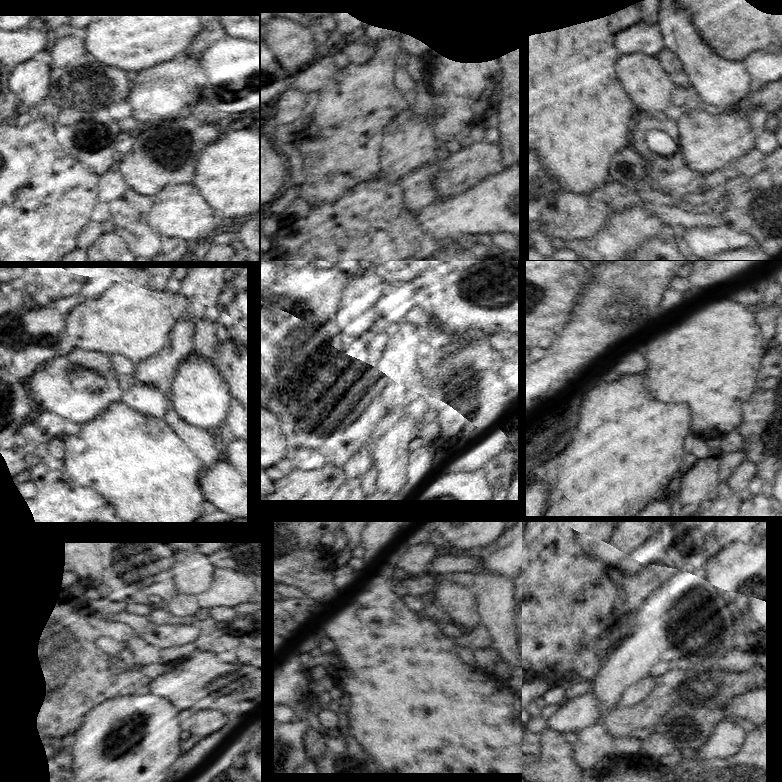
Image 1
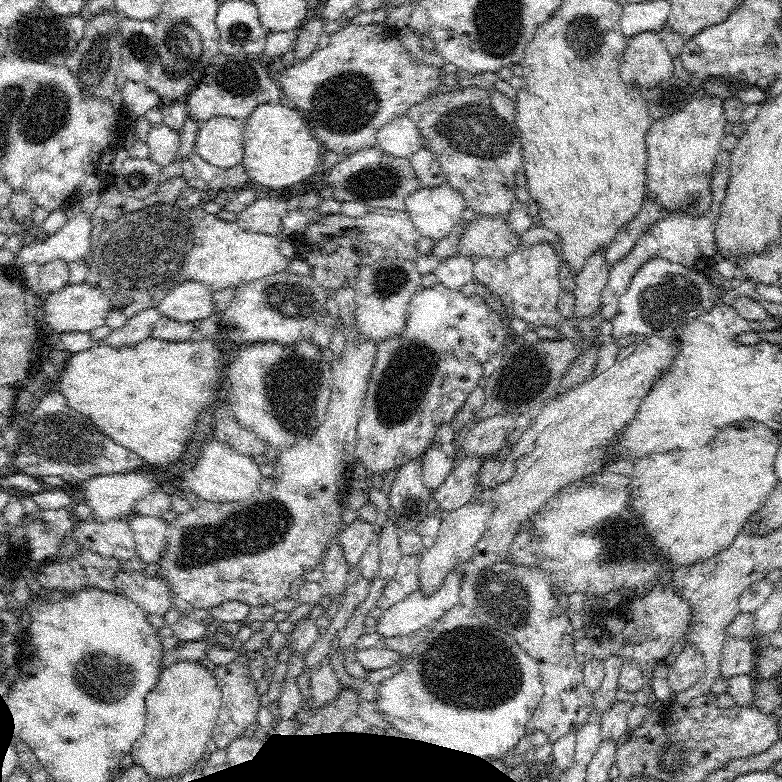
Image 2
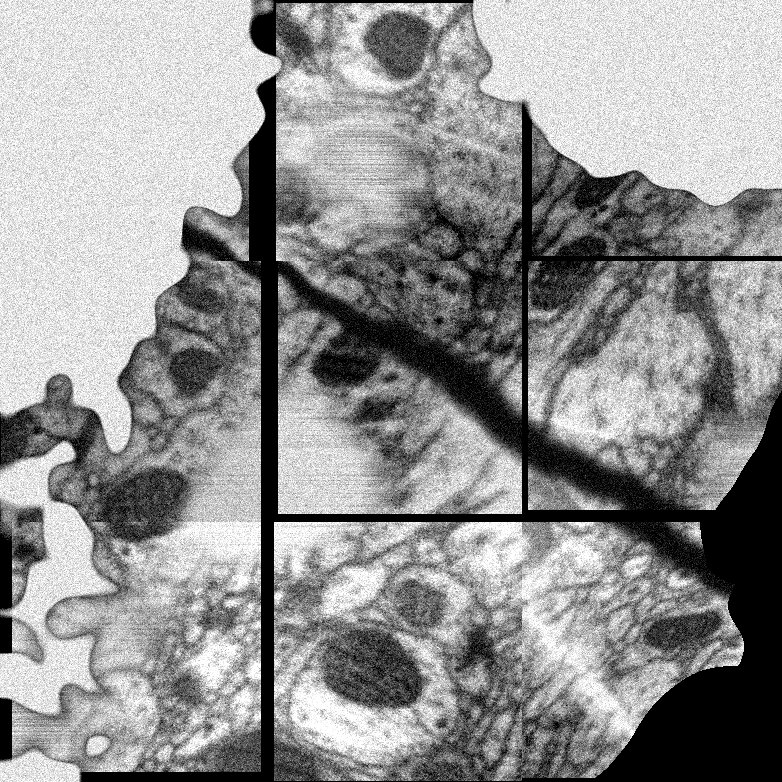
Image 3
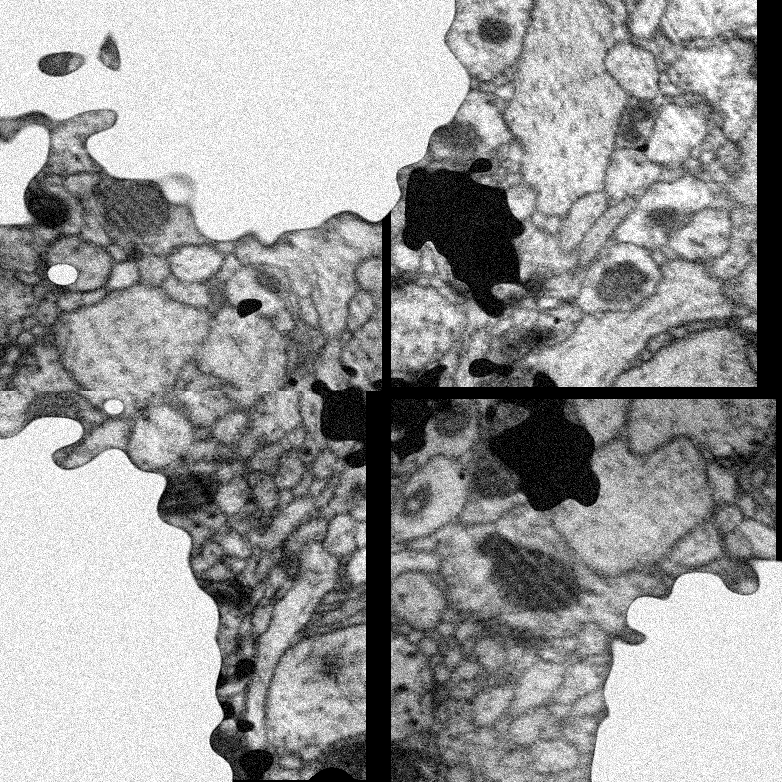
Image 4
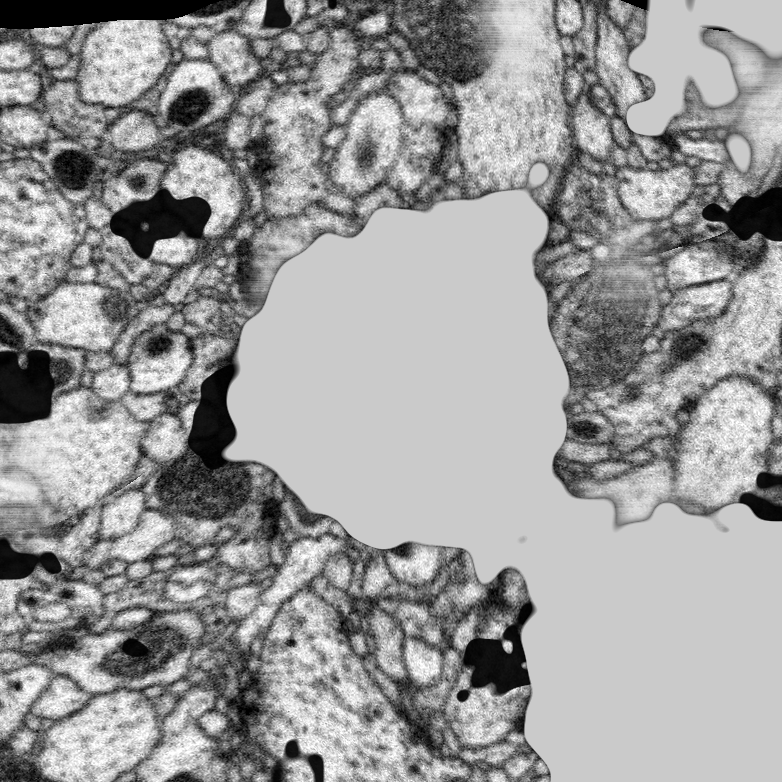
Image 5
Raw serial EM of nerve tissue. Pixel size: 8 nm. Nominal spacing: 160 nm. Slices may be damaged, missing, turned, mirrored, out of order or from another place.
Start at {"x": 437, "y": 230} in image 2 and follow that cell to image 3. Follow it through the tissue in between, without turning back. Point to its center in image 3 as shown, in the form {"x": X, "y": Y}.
{"x": 343, "y": 224}

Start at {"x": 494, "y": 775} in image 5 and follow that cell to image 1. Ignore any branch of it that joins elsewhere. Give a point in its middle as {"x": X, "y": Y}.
{"x": 557, "y": 767}

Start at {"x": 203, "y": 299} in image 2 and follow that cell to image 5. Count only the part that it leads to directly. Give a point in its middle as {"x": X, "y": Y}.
{"x": 159, "y": 360}

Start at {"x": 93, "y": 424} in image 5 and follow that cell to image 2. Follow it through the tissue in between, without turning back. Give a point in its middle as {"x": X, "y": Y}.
{"x": 136, "y": 392}

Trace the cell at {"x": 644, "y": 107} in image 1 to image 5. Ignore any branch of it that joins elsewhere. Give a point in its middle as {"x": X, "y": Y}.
{"x": 591, "y": 130}

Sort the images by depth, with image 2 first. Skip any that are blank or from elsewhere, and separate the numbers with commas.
2, 3, 4, 1, 5

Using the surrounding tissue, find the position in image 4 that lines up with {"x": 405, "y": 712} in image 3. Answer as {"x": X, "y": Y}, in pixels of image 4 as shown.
{"x": 354, "y": 703}

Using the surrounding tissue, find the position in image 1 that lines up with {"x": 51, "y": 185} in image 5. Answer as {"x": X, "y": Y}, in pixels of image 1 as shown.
{"x": 63, "y": 149}

